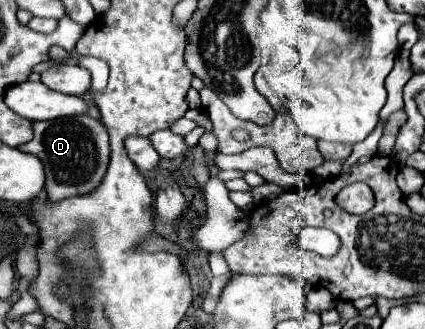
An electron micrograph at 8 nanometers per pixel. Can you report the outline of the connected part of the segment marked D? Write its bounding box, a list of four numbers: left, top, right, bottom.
[19,116,109,202]

